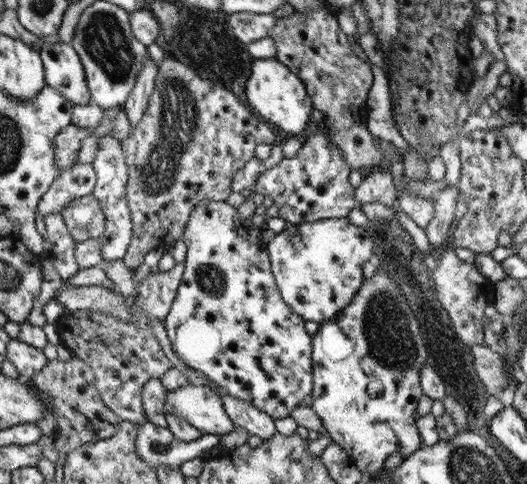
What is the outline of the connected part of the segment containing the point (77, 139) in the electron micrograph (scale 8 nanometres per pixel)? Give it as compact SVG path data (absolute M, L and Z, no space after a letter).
M71 123L56 135L56 165L61 167L61 172L77 163L81 140L92 135L92 132L93 129L81 128Z

